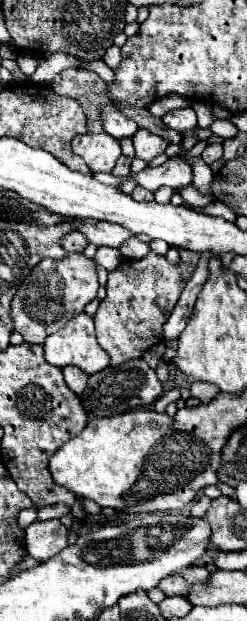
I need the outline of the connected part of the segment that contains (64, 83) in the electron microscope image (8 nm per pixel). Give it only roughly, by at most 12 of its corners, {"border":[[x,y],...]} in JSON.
{"border":[[66,69],[54,93],[82,105],[90,133],[102,131],[98,109],[114,103],[96,73]]}

